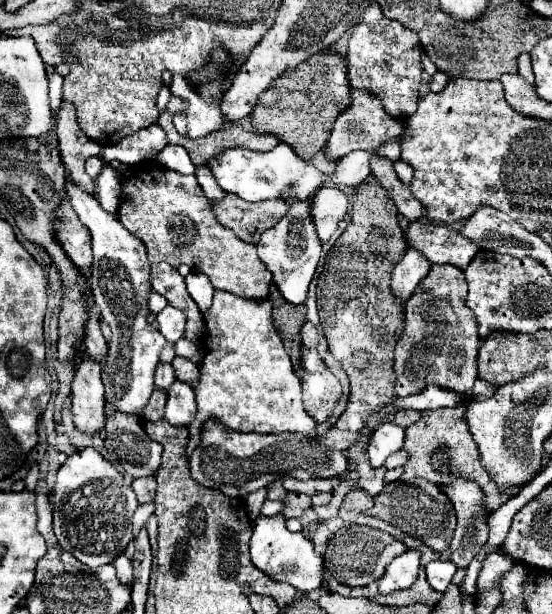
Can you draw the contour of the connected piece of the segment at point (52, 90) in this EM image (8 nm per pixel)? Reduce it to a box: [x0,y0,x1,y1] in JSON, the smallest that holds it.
[47,70,63,118]

